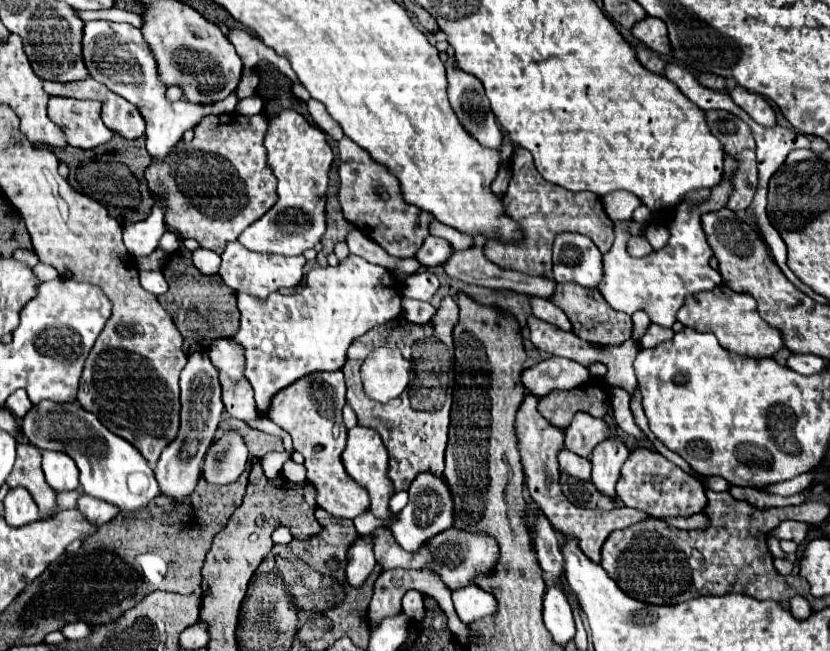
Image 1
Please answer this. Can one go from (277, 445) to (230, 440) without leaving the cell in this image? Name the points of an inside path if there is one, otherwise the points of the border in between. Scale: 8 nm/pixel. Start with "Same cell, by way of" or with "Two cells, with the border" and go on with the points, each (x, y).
Two cells, with the border (214, 440), (219, 440), (224, 430), (234, 429), (238, 432), (241, 432), (242, 438), (245, 438), (245, 443), (248, 447)

